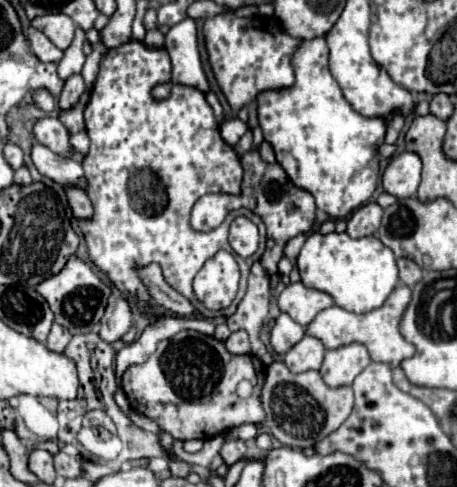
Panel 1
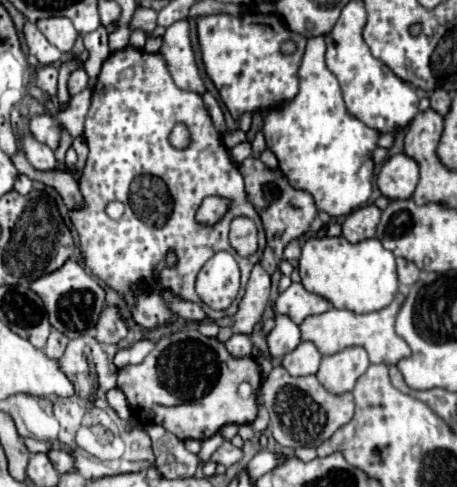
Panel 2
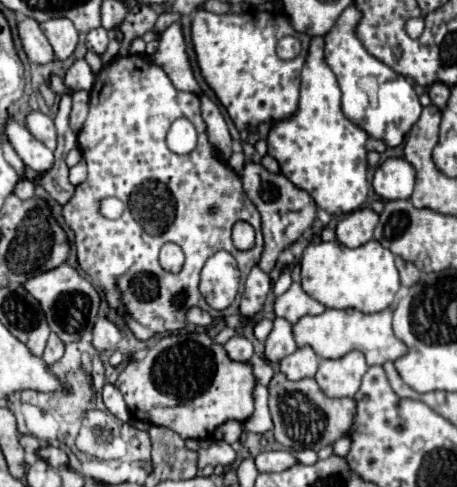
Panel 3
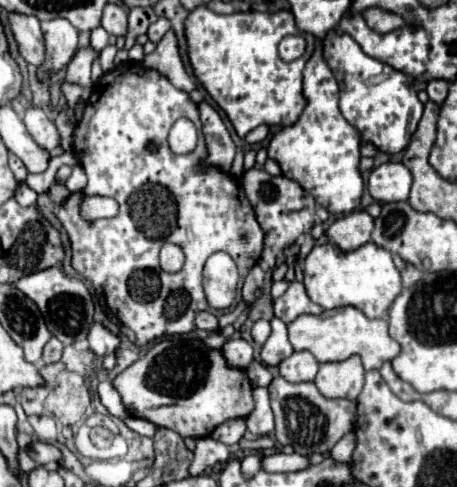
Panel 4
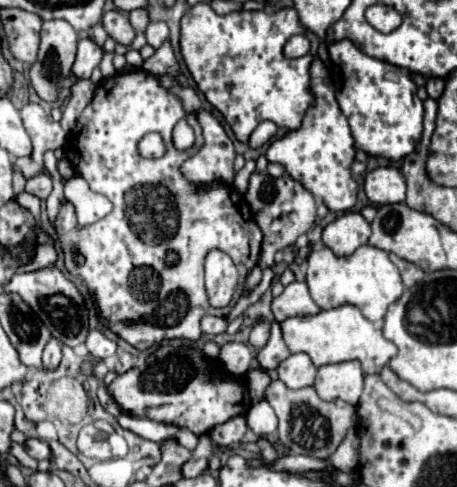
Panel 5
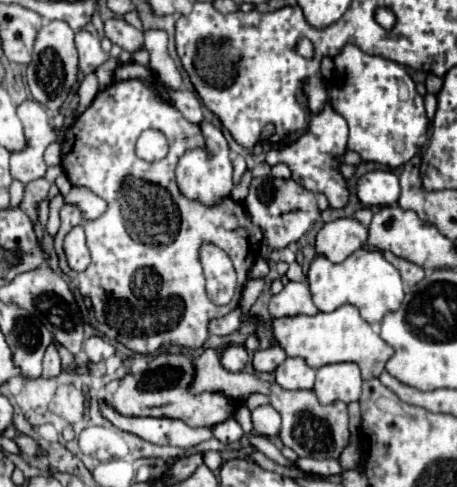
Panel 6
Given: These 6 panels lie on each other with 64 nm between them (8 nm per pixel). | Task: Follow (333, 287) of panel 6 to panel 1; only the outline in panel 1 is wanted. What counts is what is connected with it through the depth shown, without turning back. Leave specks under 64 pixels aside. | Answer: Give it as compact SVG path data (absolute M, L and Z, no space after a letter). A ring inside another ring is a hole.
M312 232L300 250L298 270L304 286L328 292L338 306L356 314L380 308L398 284L394 252L384 248L376 236L350 238L346 232Z

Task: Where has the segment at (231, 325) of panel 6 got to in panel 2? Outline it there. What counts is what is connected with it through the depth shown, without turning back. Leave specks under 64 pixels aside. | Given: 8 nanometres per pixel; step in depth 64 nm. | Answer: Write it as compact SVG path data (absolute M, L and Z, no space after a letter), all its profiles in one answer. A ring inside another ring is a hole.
M162 290L162 296L164 300L168 300L168 308L172 308L172 312L180 318L184 318L186 322L202 322L206 320L206 314L204 310L198 306L198 304L192 304L188 300L180 300L172 290Z

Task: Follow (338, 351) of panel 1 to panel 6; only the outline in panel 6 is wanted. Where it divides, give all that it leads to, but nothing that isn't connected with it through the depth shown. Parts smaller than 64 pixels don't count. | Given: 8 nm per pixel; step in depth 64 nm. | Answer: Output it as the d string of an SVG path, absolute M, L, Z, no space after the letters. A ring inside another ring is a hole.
M342 362L342 364L328 364L316 370L316 384L314 394L318 396L320 404L340 402L356 402L362 392L362 376L358 364Z

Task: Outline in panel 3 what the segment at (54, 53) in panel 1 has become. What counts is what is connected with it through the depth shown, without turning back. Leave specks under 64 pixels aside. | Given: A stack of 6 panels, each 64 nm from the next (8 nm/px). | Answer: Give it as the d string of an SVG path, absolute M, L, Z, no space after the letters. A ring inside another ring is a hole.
M20 18L18 20L18 34L24 46L24 52L28 54L28 58L32 62L38 64L48 64L52 60L56 60L56 54L50 46L50 42L46 40L46 36L40 32L40 26L36 20L32 18Z

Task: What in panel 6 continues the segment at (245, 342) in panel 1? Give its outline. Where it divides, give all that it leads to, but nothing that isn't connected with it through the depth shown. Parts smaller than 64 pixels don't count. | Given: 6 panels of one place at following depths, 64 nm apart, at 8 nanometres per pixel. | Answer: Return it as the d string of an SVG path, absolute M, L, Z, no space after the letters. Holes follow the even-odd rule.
M226 346L222 350L222 358L220 358L220 364L228 370L228 372L240 372L246 368L250 356L248 356L248 350L244 346Z

